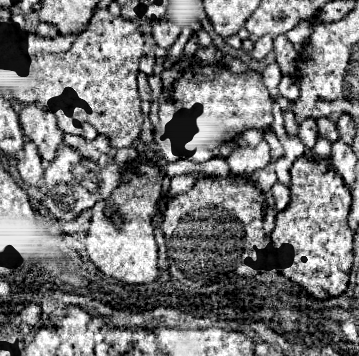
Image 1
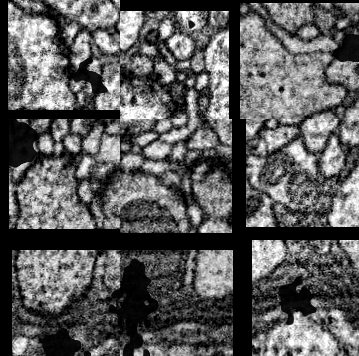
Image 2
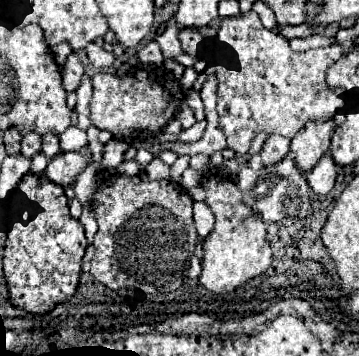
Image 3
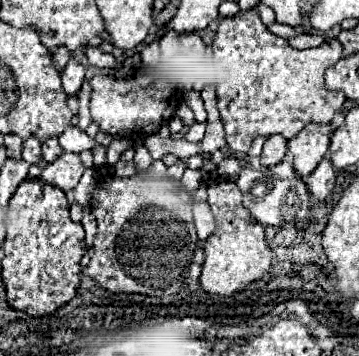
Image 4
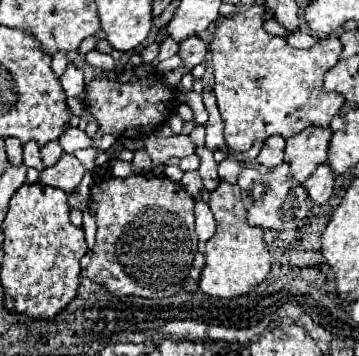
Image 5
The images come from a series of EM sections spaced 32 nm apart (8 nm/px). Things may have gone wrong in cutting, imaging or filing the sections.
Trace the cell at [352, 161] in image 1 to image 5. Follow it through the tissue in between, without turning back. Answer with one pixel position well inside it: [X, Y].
[13, 178]

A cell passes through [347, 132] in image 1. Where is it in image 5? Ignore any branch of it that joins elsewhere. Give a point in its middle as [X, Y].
[15, 149]

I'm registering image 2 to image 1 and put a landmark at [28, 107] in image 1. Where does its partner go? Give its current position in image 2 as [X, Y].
[329, 109]

